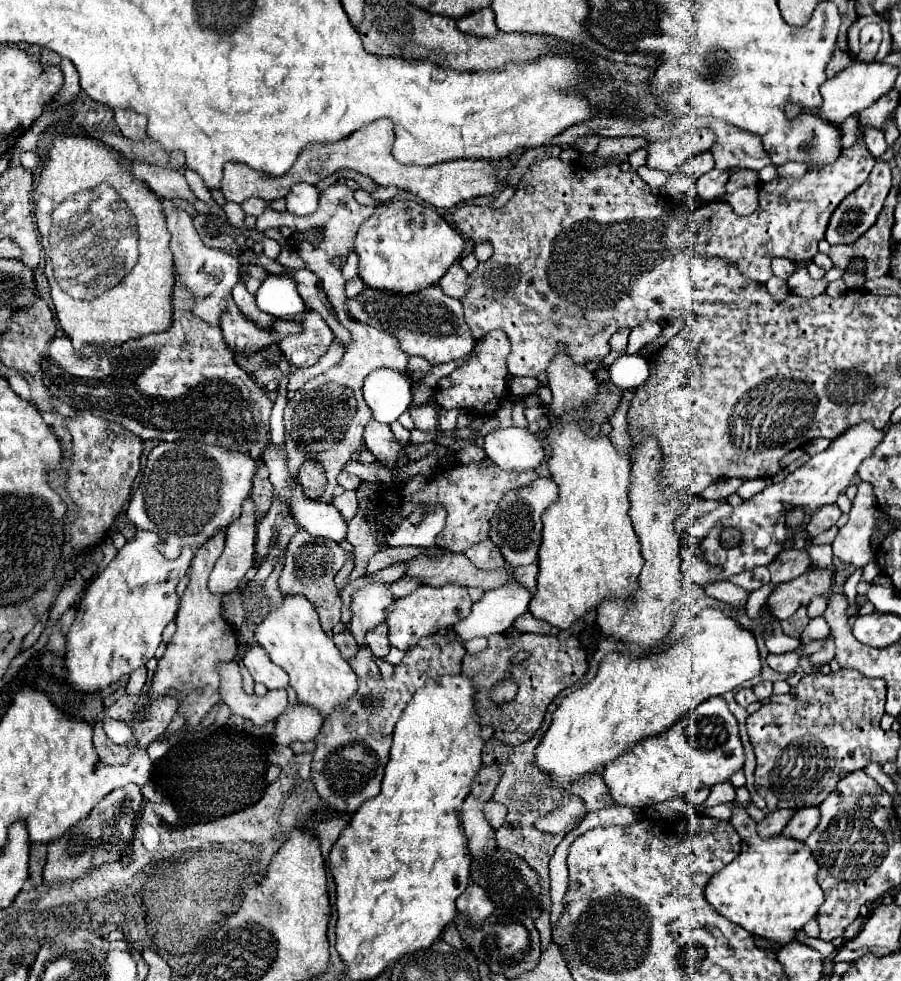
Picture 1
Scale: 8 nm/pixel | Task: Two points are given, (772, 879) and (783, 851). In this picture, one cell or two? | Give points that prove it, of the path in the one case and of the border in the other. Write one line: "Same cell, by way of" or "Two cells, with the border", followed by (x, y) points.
Same cell, by way of (776, 865)

